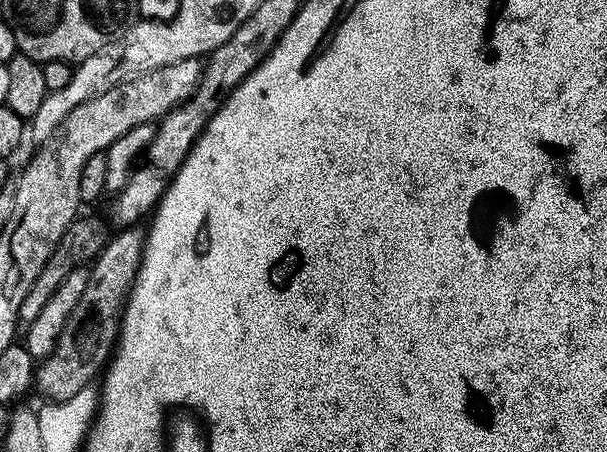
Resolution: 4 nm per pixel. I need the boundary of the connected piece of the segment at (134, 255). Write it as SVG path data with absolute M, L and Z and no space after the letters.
M137 225L118 230L116 234L113 240L110 238L96 252L97 260L94 261L93 267L88 268L87 289L83 289L79 305L75 305L71 317L67 317L67 325L55 349L36 364L35 387L46 395L46 400L62 403L75 397L75 393L86 390L92 384L89 382L102 374L103 368L110 360L121 325L125 300L129 298L129 289L141 267L141 250L145 248L146 237L146 232Z

